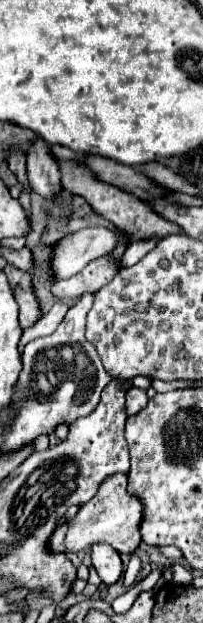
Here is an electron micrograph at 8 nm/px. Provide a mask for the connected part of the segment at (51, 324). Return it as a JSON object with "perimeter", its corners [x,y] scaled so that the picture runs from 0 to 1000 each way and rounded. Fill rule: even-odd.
{"perimeter":[[[286,483],[286,486],[276,486],[236,502],[212,506],[172,522],[153,526],[123,528],[89,552],[99,568],[108,570],[123,554],[138,549],[187,541],[246,538],[246,535],[286,525],[286,518],[315,512],[325,499],[335,499],[335,486]]]}

